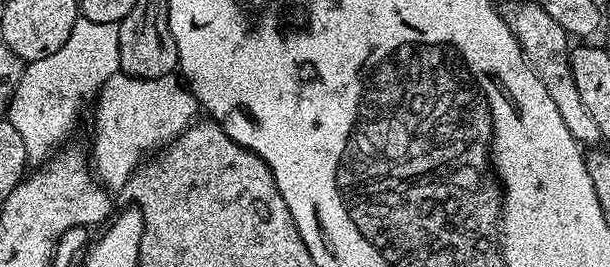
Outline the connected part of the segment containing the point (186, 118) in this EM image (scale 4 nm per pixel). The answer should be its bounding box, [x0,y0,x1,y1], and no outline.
[89,71,200,191]

